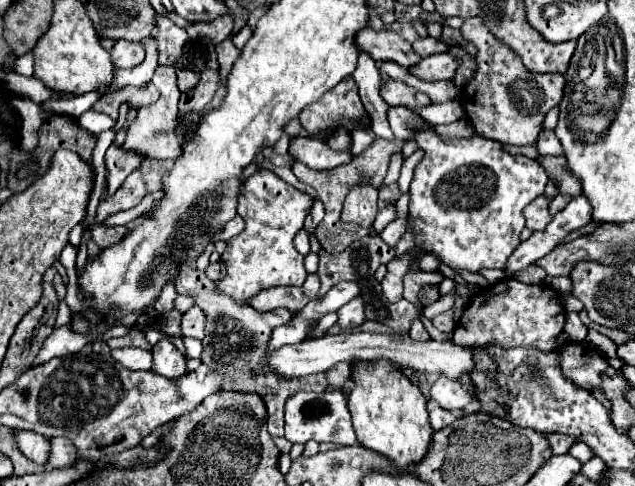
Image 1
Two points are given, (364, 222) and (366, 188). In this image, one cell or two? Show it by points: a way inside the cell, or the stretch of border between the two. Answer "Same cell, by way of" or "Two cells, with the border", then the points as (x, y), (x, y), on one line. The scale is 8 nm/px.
Same cell, by way of (367, 220)

